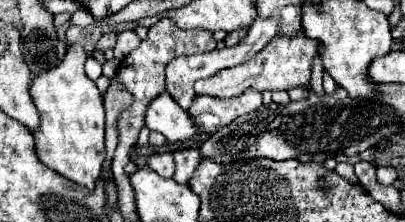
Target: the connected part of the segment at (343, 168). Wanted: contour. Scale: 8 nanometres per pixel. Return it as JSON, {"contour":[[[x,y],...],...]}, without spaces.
{"contour":[[[340,162],[340,164],[336,164],[336,172],[338,172],[342,178],[346,178],[348,182],[358,184],[358,178],[356,178],[356,174],[354,174],[354,166],[352,166],[352,164]]]}

